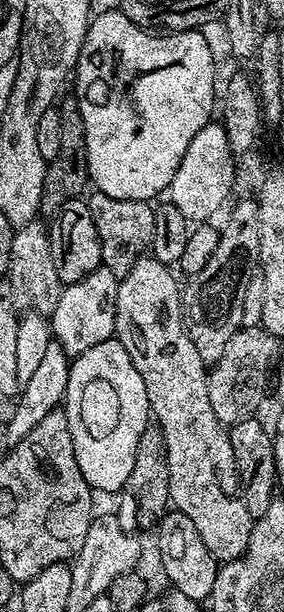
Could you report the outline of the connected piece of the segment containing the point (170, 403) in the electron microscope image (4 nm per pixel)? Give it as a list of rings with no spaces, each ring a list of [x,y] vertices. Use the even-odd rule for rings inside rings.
[[[141,257],[131,266],[129,273],[118,280],[115,289],[114,338],[126,347],[137,373],[141,373],[141,381],[145,381],[145,393],[149,397],[151,415],[165,437],[170,506],[185,513],[185,517],[193,521],[201,541],[205,541],[205,549],[209,549],[216,561],[220,564],[231,563],[245,553],[253,520],[249,517],[249,509],[245,509],[245,501],[239,495],[239,474],[235,468],[228,428],[217,421],[213,405],[209,405],[209,371],[183,324],[181,287],[180,284],[175,284],[171,271],[168,264],[153,257]]]

